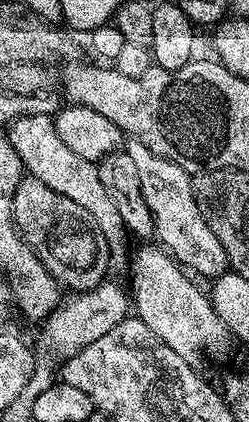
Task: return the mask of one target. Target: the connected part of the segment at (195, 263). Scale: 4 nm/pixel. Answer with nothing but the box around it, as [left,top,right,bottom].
[125,139,229,278]

